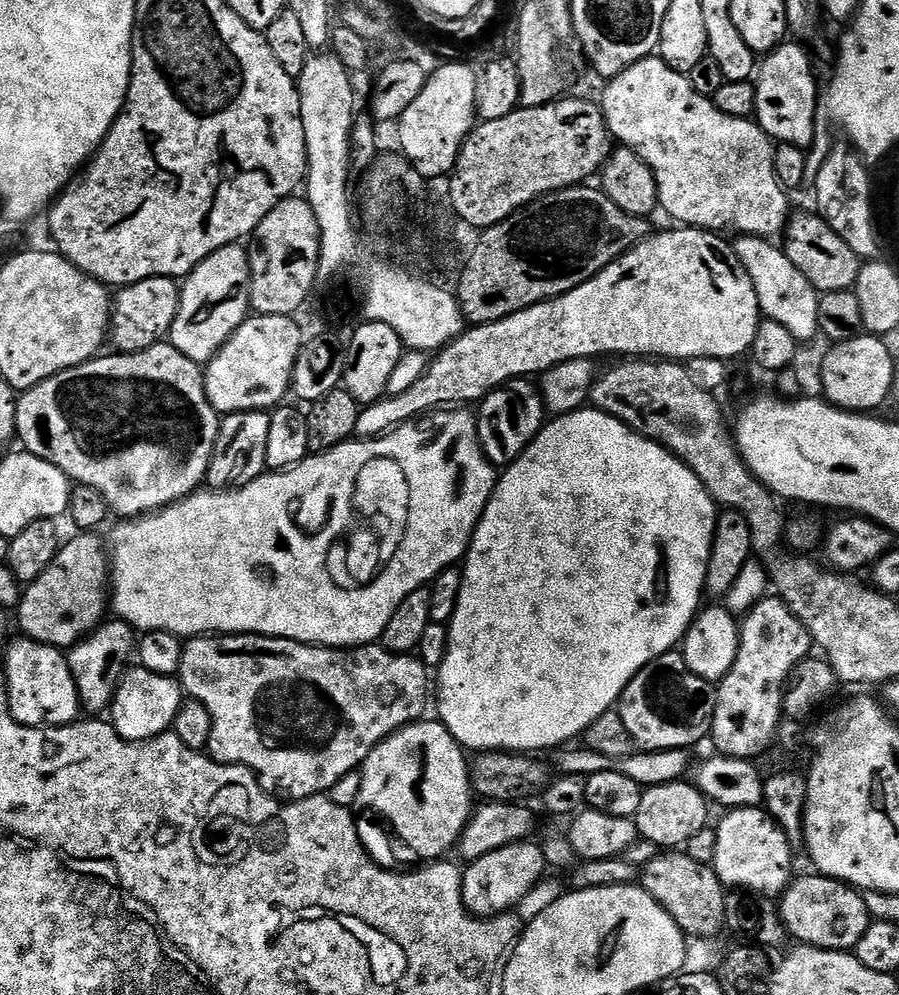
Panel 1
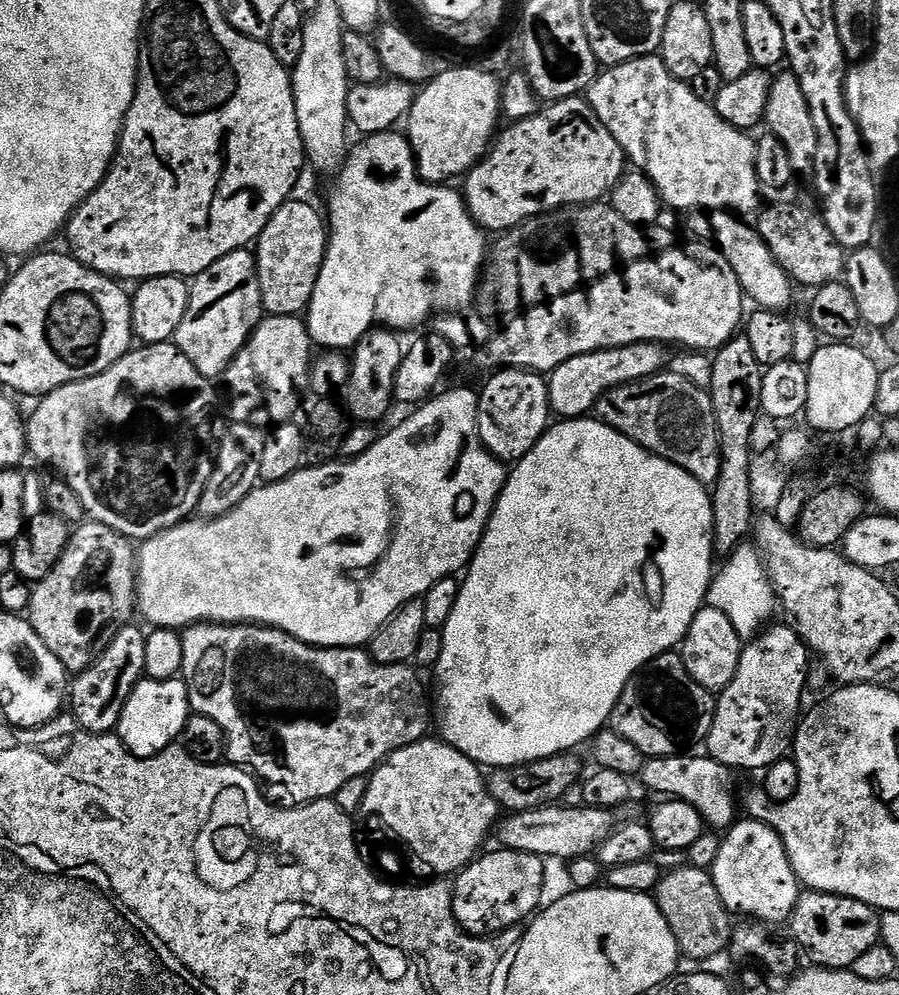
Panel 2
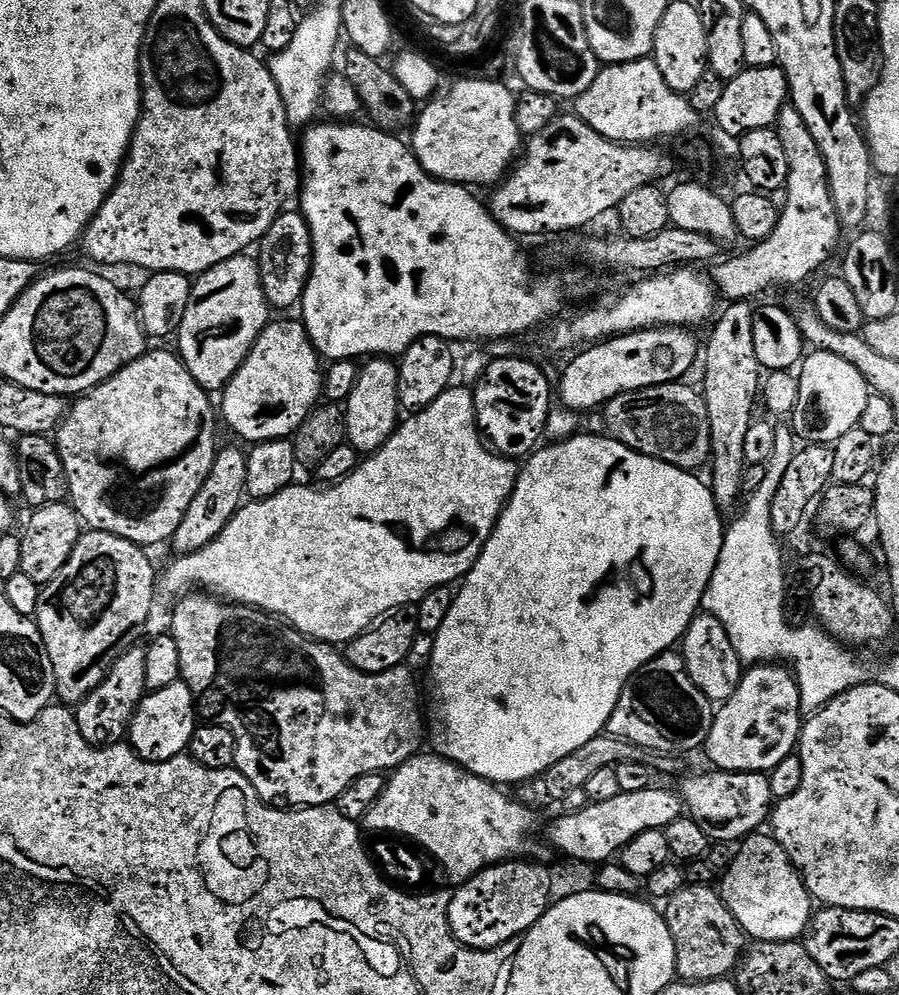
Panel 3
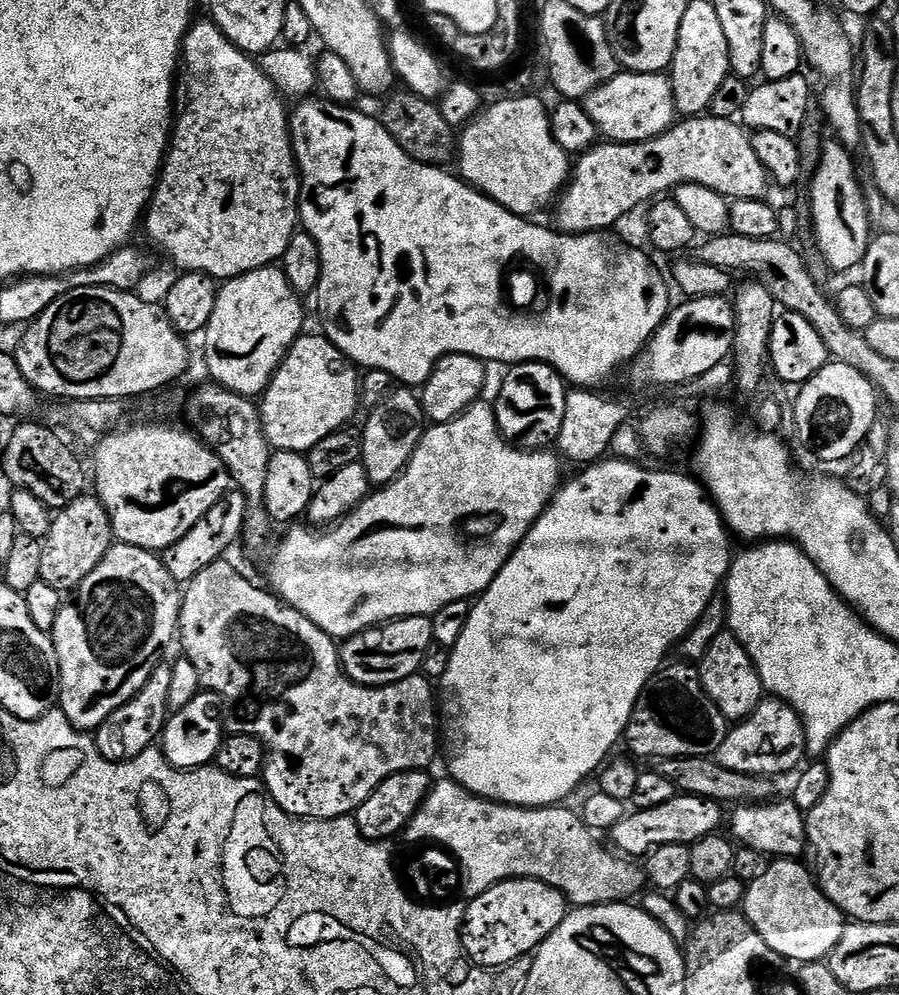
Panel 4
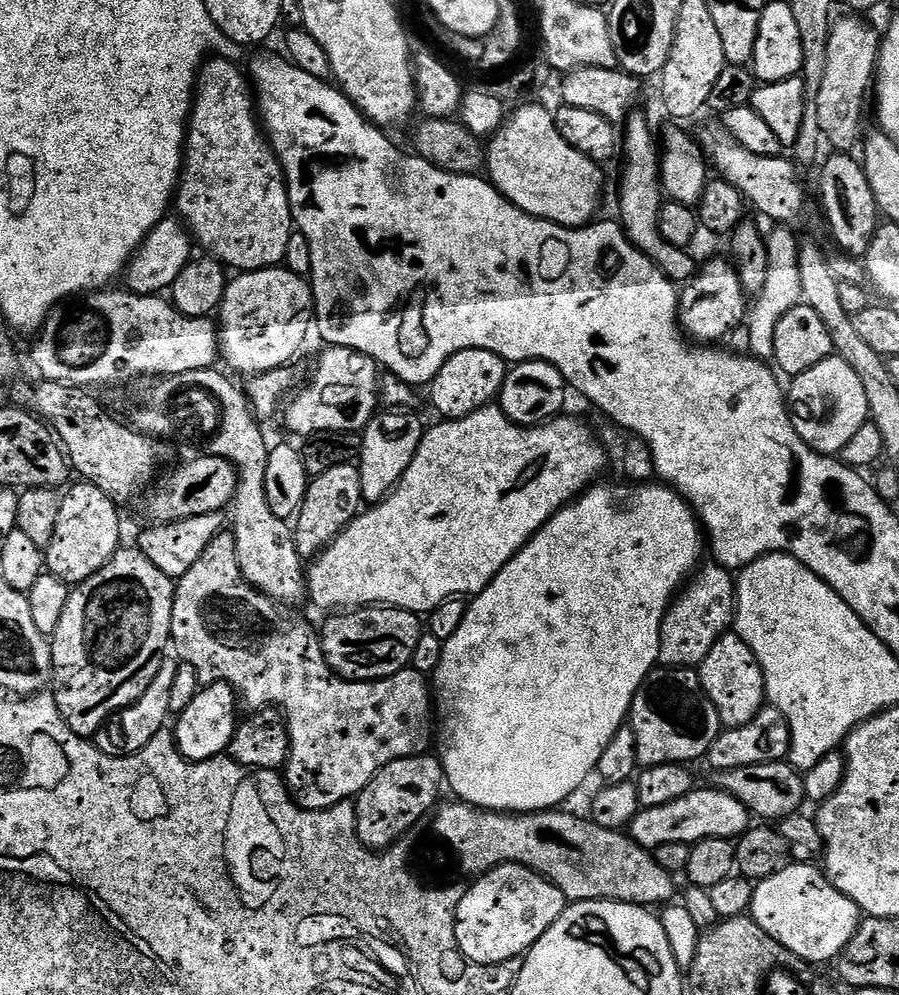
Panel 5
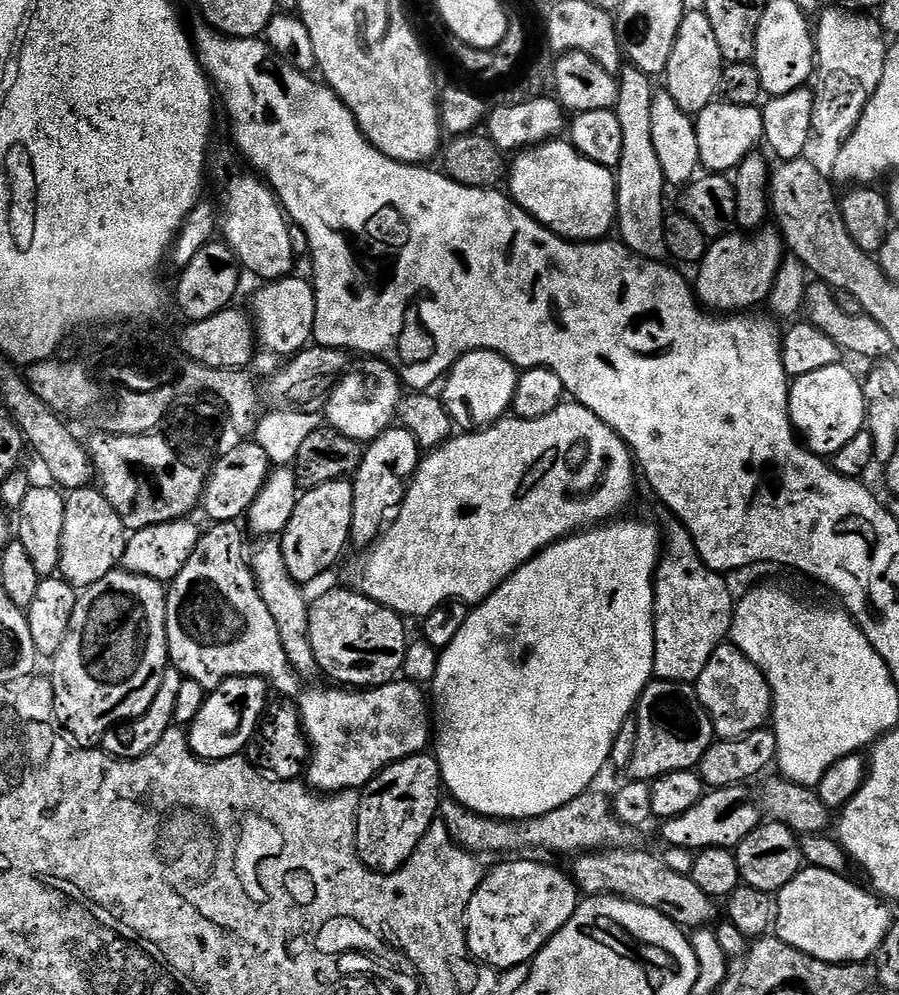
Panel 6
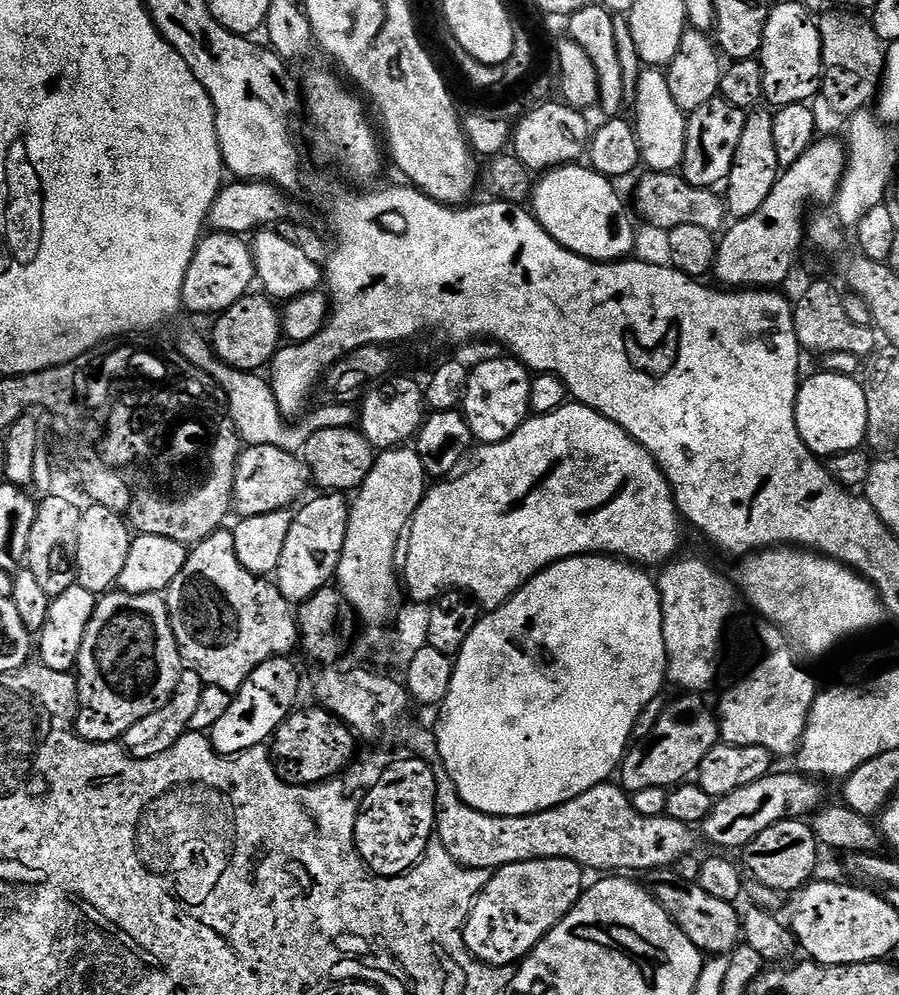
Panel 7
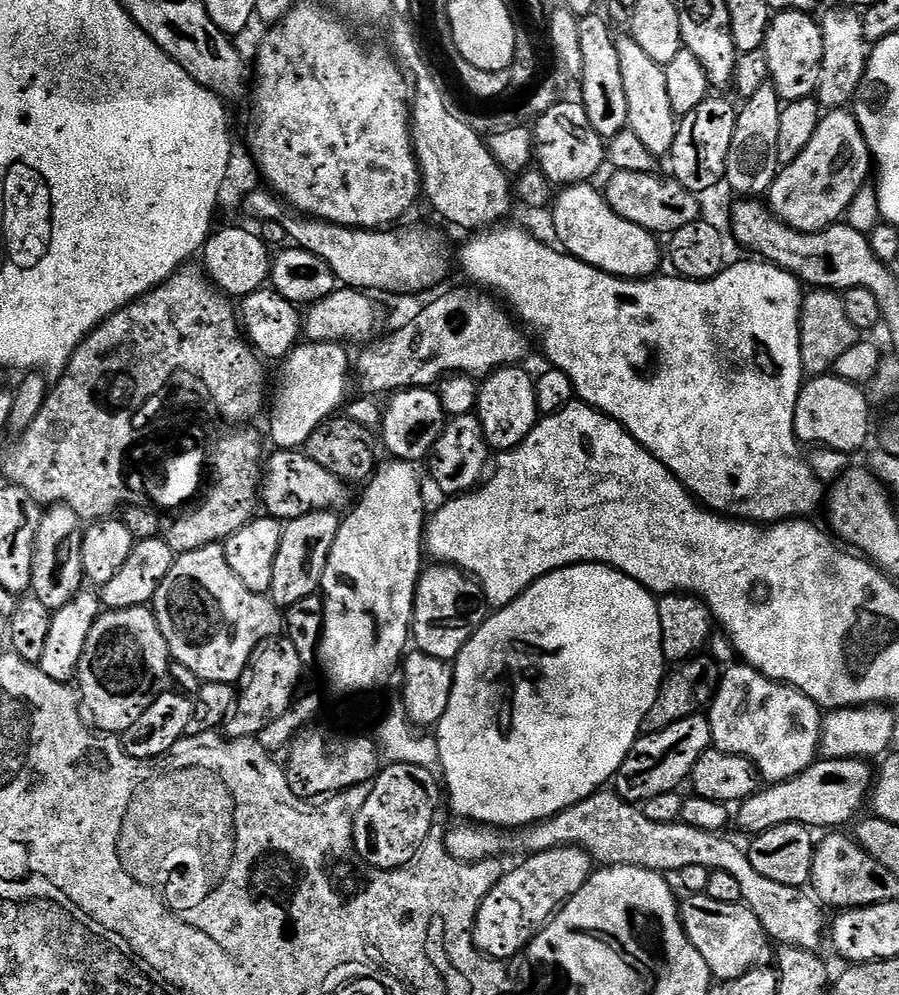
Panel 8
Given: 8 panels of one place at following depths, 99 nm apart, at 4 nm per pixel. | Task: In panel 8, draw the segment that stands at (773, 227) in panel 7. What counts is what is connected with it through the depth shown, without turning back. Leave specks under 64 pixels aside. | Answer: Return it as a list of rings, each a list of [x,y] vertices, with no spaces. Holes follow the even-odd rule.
[[[847,107],[825,111],[818,122],[818,130],[814,130],[814,138],[806,142],[806,150],[794,162],[783,165],[776,180],[768,187],[766,203],[779,220],[783,220],[799,232],[822,232],[831,224],[841,223],[852,207],[856,197],[865,191],[864,183],[869,183],[874,161],[868,150],[868,143],[858,126],[855,115]]]

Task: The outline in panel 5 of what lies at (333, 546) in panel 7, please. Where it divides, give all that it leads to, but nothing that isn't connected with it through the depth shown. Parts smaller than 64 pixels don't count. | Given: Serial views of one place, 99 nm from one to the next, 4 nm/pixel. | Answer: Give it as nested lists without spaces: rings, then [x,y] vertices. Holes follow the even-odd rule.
[[[355,463],[334,466],[334,470],[326,470],[326,474],[311,477],[302,506],[294,517],[296,549],[301,558],[319,557],[343,534],[344,527],[360,515],[364,503],[360,469]]]

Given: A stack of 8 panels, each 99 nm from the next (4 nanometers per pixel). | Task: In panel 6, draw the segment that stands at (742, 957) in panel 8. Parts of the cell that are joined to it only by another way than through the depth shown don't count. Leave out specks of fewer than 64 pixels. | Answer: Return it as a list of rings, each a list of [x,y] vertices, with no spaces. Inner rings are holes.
[[[637,846],[609,848],[602,852],[585,852],[577,855],[570,867],[576,887],[585,897],[620,896],[623,900],[638,902],[650,910],[658,910],[685,930],[701,929],[713,923],[716,908],[713,897],[702,894],[694,886],[691,876],[677,874],[666,866],[663,855],[643,852]]]

